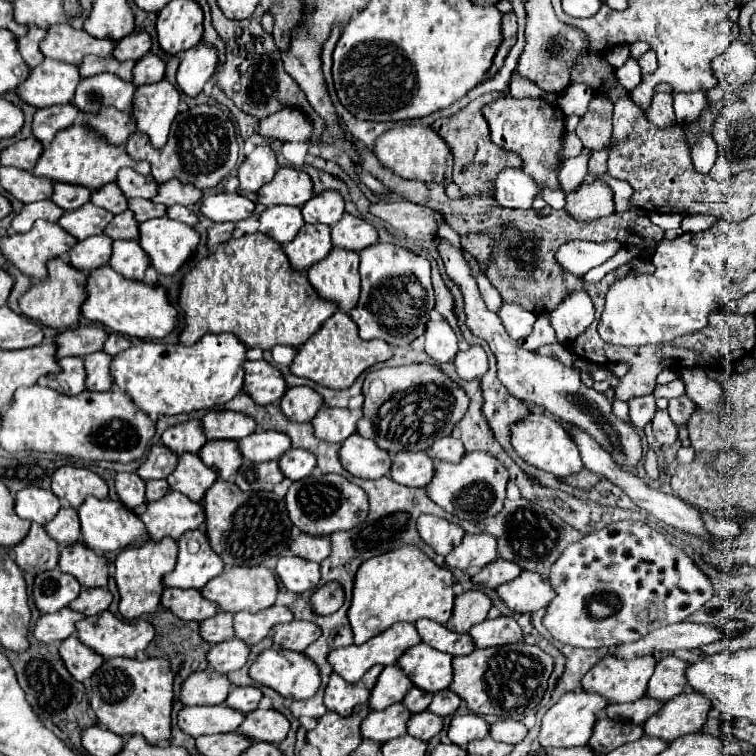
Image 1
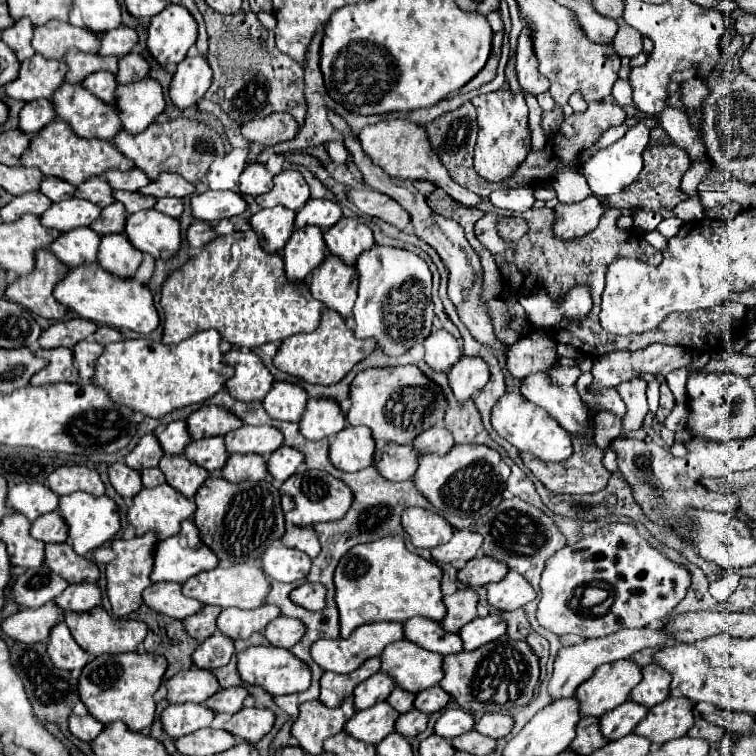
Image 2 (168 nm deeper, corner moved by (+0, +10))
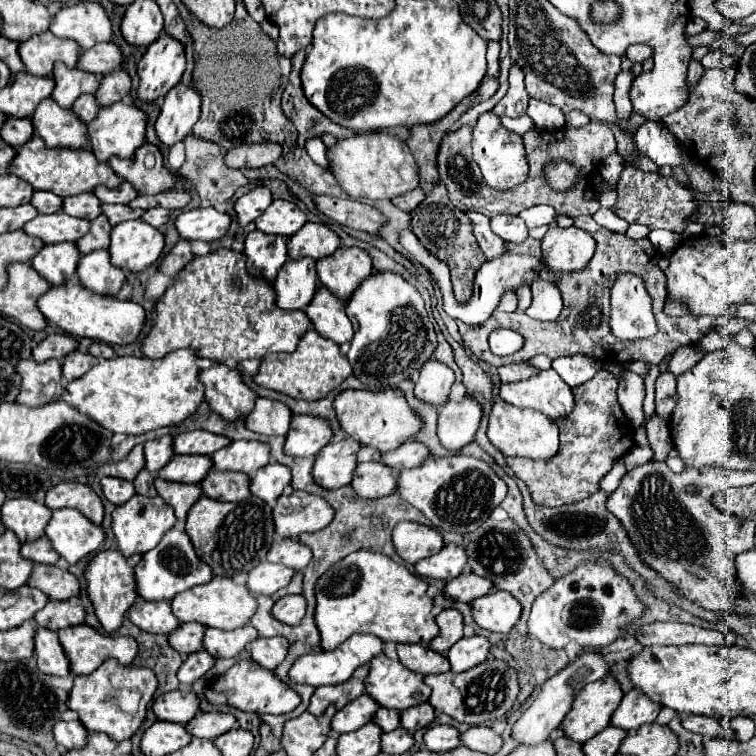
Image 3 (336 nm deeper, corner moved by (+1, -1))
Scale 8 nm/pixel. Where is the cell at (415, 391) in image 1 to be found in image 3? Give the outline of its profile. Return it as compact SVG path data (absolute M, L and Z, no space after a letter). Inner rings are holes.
M387 388L381 392L345 390L335 398L333 406L337 410L337 418L341 422L341 428L353 440L357 440L363 446L371 446L379 452L389 452L389 450L399 448L403 442L411 440L423 426L421 418L407 404L405 394L395 388Z

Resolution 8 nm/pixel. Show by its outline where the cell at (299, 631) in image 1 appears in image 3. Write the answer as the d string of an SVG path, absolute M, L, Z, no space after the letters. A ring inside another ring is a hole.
M275 636L275 638L257 638L249 644L251 650L251 658L261 664L267 670L277 668L277 664L281 664L281 660L287 656L289 650L289 642L283 636Z

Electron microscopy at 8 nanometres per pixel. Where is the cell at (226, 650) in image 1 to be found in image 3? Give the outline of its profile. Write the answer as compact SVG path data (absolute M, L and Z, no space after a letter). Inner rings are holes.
M201 650L201 652L195 652L195 654L189 654L183 662L183 666L179 668L177 672L177 678L181 684L195 684L199 678L203 678L211 668L215 666L215 658L209 656L209 652Z

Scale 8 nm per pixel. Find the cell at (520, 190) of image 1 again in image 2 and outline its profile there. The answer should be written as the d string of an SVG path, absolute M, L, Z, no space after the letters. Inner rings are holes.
M524 185L524 187L510 189L510 191L494 191L488 199L494 207L508 211L512 215L520 215L534 205L534 187Z

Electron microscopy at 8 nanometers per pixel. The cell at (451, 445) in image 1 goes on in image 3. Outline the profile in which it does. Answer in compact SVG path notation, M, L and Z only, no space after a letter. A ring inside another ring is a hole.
M407 440L405 444L401 444L397 450L393 452L385 452L381 462L389 464L391 468L395 468L397 472L401 472L403 468L417 468L419 464L423 464L427 458L431 458L431 450L417 440Z

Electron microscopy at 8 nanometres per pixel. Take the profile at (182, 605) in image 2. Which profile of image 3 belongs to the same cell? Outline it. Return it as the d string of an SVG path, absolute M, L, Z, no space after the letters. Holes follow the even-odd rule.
M139 598L129 608L127 616L135 626L153 634L171 634L173 630L179 628L179 620L177 616L173 616L169 602L151 602L151 600L147 602Z

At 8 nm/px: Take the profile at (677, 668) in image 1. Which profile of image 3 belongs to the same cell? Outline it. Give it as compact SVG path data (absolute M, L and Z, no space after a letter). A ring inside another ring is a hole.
M633 688L631 692L627 692L619 704L619 708L615 710L611 724L619 726L627 732L637 730L643 724L649 724L657 718L661 710L661 704L657 704L655 700L649 700L649 696L645 696L645 692Z

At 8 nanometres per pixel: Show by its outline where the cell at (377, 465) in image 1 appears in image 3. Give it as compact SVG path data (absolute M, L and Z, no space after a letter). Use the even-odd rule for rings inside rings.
M353 438L327 444L317 454L317 460L313 466L315 482L323 484L323 488L341 488L351 484L353 472L357 468L359 448L361 444L357 444Z

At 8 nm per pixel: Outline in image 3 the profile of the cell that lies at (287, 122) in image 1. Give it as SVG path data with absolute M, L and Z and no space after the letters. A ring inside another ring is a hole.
M257 142L257 144L243 144L231 148L225 156L225 164L231 168L259 168L273 164L281 156L281 146L273 142Z

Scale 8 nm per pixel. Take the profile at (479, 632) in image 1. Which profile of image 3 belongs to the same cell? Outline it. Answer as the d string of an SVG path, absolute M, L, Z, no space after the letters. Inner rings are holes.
M485 636L461 638L447 652L447 658L451 662L451 670L465 672L465 670L481 664L489 656L489 648L491 648L491 642Z

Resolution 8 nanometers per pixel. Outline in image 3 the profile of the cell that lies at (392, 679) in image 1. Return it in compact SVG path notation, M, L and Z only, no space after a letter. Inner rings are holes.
M361 694L357 700L349 702L345 708L341 708L333 718L333 732L345 734L361 728L373 718L373 712L377 712L379 704L369 694Z

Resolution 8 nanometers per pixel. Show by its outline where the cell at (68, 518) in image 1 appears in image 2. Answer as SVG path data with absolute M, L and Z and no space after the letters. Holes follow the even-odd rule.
M56 511L38 517L32 527L30 535L44 543L64 543L66 541L66 525L62 525L62 519Z

